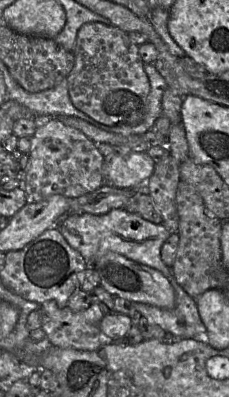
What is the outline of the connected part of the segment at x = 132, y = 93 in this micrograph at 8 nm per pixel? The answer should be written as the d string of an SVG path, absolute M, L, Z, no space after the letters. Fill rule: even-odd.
M98 22L83 24L73 50L74 66L66 77L73 105L107 126L133 125L133 134L151 130L155 118L149 108L150 83L138 49L139 45L131 42L127 32L114 25Z

